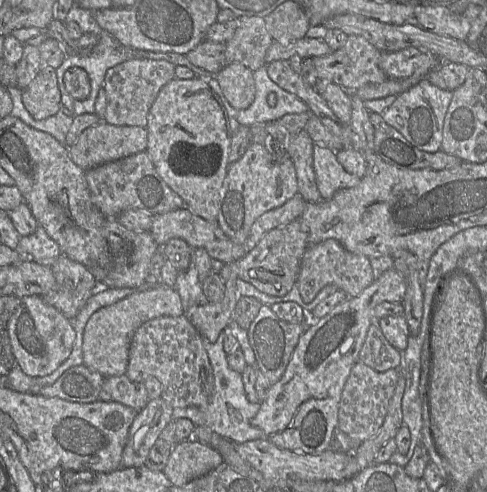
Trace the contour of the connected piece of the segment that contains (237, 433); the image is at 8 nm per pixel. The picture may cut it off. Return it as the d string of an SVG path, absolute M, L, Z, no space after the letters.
M224 330L218 335L215 342L202 337L203 346L208 353L214 374L214 394L205 409L190 406L173 409L172 419L190 419L196 427L208 427L214 433L235 443L244 443L264 438L263 432L251 425L251 419L260 409L261 403L252 403L247 399L242 374L232 370L228 365L227 353L224 351Z

